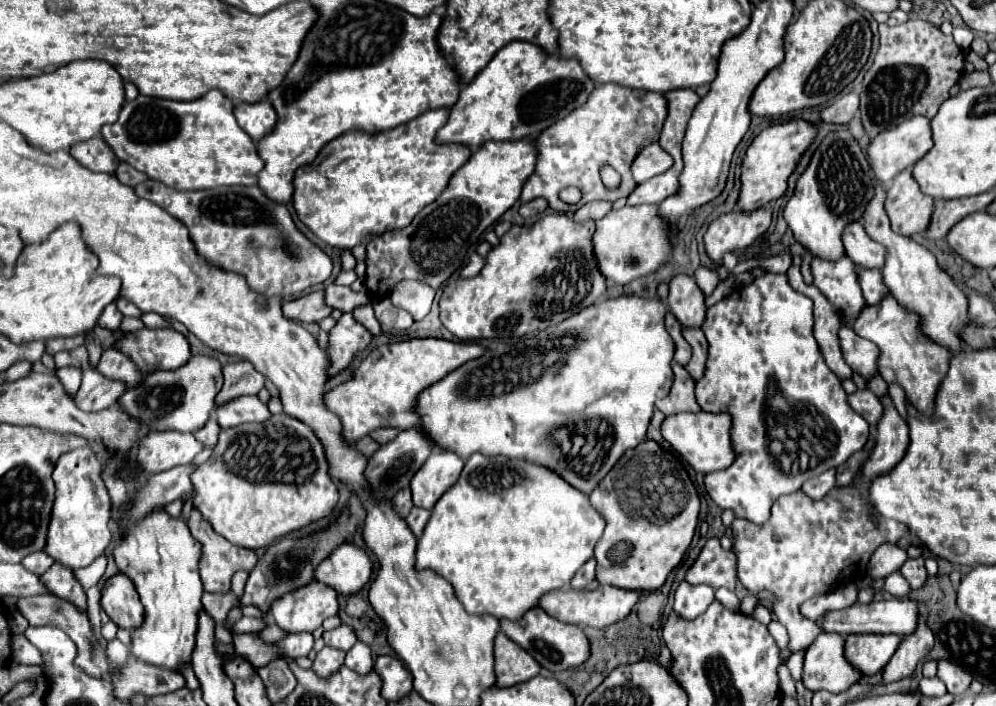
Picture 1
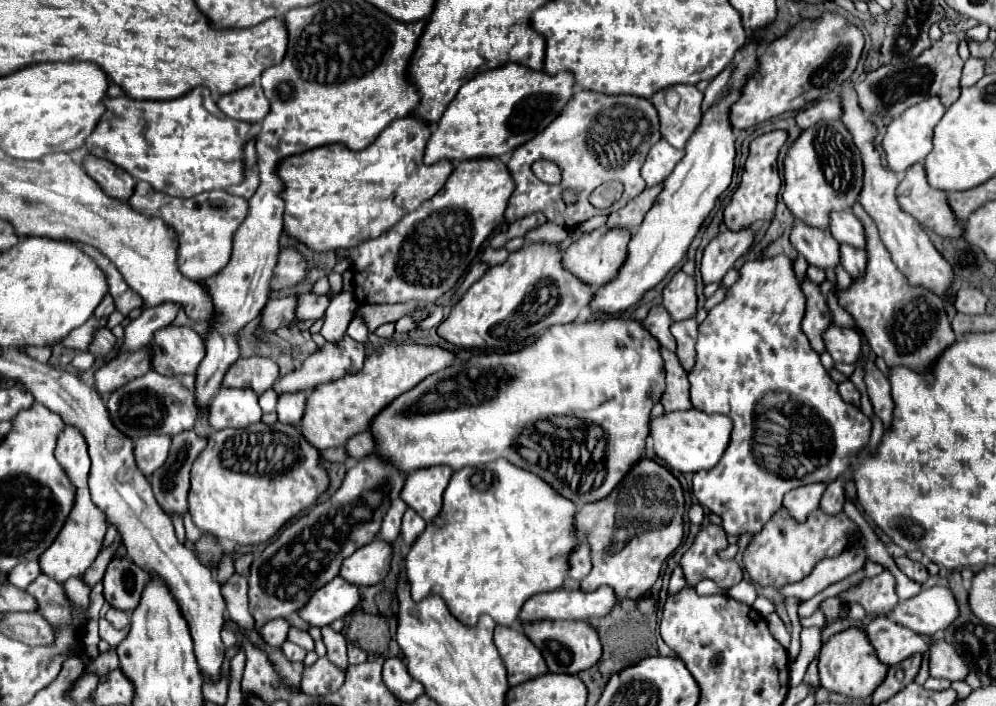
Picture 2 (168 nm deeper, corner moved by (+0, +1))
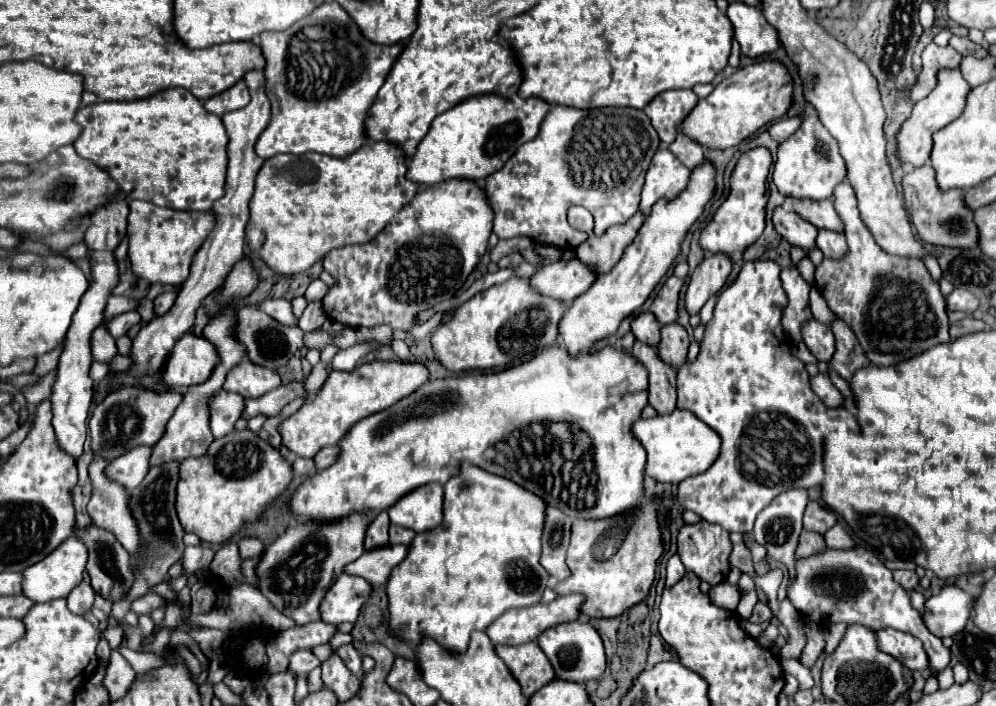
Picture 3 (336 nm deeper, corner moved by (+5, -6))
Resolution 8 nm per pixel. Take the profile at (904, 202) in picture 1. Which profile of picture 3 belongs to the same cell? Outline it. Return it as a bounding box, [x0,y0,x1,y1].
[902,165,978,249]

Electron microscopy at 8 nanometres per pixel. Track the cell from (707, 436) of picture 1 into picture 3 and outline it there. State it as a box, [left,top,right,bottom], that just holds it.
[632,409,720,483]

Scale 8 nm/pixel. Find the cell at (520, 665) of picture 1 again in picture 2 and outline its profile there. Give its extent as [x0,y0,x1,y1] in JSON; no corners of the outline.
[495,626,547,686]

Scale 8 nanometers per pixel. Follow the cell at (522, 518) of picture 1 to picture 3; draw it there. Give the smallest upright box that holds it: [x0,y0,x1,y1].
[388,463,548,653]

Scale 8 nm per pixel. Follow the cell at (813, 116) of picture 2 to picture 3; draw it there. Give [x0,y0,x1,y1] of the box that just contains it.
[768,117,800,143]

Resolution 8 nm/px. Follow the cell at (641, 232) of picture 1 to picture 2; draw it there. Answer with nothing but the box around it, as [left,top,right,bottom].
[565,228,631,288]

